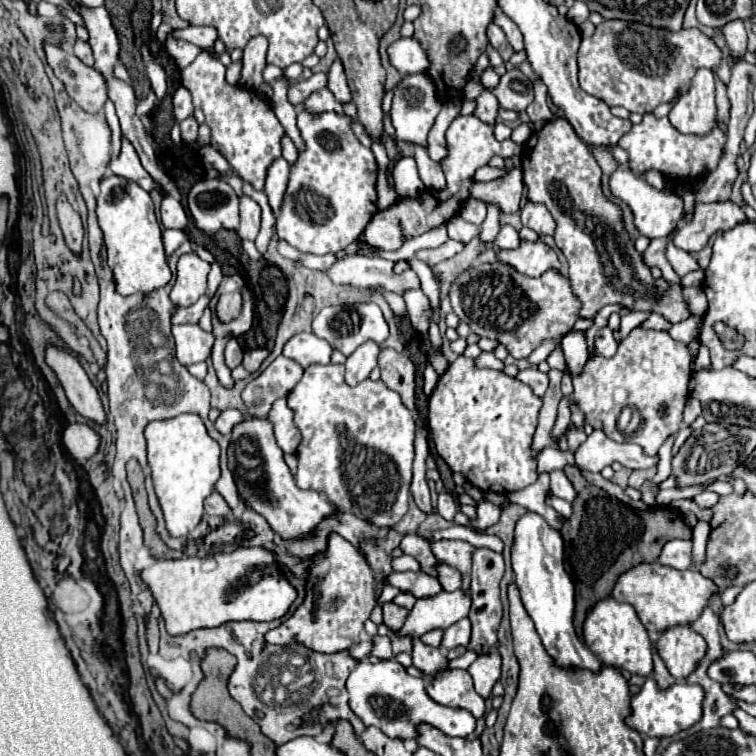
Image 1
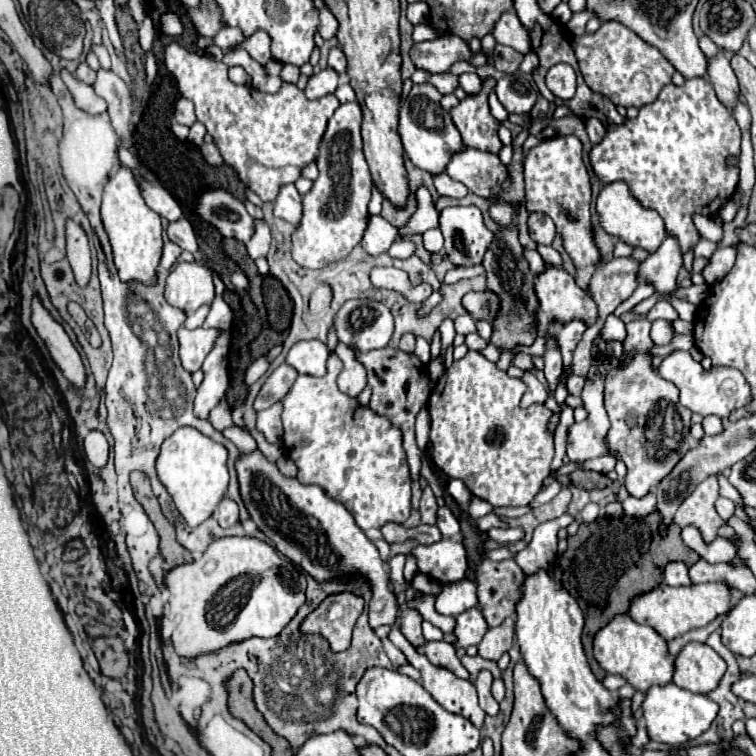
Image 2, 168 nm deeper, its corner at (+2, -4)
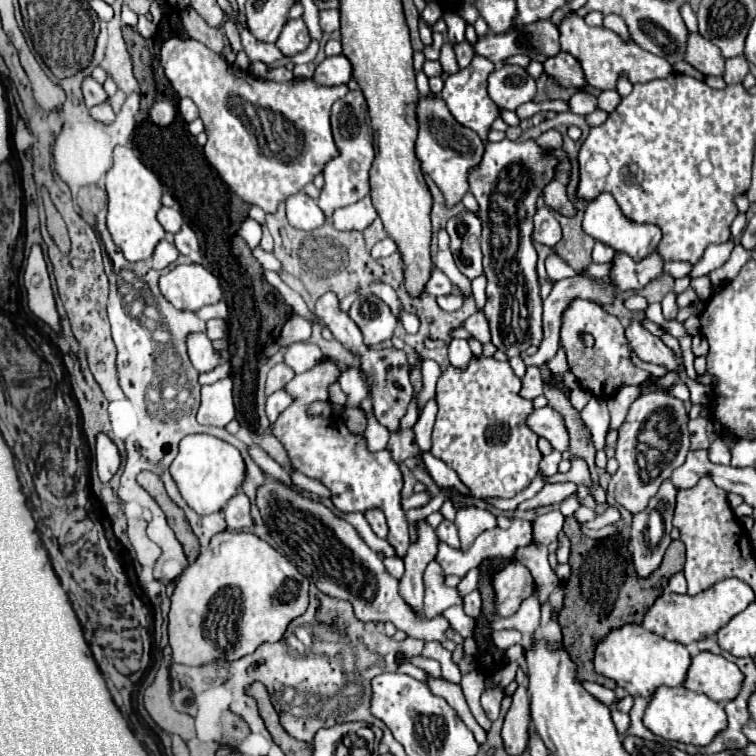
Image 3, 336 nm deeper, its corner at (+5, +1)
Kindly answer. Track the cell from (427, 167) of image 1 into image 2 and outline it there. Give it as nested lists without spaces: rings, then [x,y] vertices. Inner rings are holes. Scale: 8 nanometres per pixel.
[[[440,173],[440,175],[434,175],[434,185],[436,185],[436,191],[444,197],[456,197],[456,199],[462,199],[468,195],[468,189],[458,183],[458,181],[452,181],[446,173]]]

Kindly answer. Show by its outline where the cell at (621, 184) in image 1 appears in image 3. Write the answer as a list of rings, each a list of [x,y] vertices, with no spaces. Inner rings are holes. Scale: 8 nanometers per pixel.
[[[609,192],[599,194],[595,200],[591,200],[591,202],[587,204],[585,218],[583,218],[583,230],[585,230],[589,236],[593,236],[595,240],[599,240],[599,242],[615,248],[617,252],[629,254],[633,260],[641,260],[641,258],[649,256],[649,254],[657,248],[657,244],[659,244],[659,240],[661,240],[661,230],[659,230],[659,226],[655,226],[655,224],[637,224],[637,222],[629,220],[629,218],[621,212],[621,208],[619,208],[619,204],[615,202],[613,194],[609,194]]]

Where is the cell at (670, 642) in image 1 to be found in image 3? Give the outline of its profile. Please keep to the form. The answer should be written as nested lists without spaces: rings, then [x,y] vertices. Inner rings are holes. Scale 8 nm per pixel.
[[[705,650],[691,658],[683,686],[687,690],[707,694],[715,702],[727,702],[737,696],[741,680],[743,674],[733,662]]]

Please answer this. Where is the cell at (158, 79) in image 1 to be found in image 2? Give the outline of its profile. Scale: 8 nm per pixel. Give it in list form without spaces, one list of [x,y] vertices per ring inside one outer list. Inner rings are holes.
[[[147,16],[138,27],[138,41],[142,43],[144,51],[152,49],[152,41],[154,41],[154,37],[156,37],[156,29],[152,18]]]

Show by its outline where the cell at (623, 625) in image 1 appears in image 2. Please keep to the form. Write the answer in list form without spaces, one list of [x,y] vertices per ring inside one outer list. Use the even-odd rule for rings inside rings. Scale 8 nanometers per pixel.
[[[628,615],[614,617],[604,629],[600,629],[594,637],[594,657],[606,673],[624,677],[636,691],[646,693],[652,685],[668,685],[672,683],[674,673],[674,657],[668,653],[666,641],[646,625],[632,621]]]

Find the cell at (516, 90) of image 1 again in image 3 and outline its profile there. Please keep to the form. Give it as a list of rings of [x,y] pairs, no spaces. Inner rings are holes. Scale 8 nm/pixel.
[[[501,66],[489,76],[489,96],[501,110],[517,110],[535,96],[535,80],[521,66]]]

